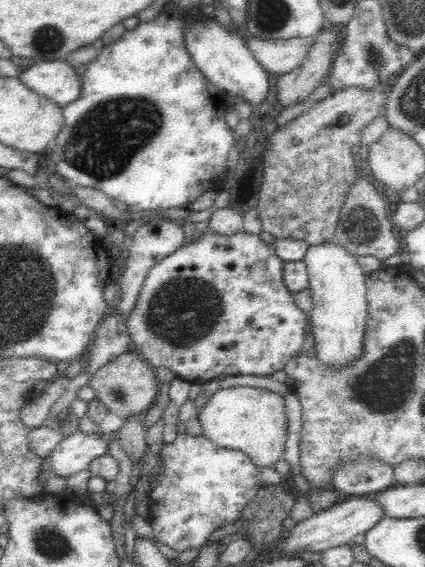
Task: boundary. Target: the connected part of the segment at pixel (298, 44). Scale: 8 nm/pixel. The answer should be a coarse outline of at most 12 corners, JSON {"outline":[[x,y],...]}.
{"outline":[[314,36],[249,38],[248,50],[271,74],[299,67]]}

